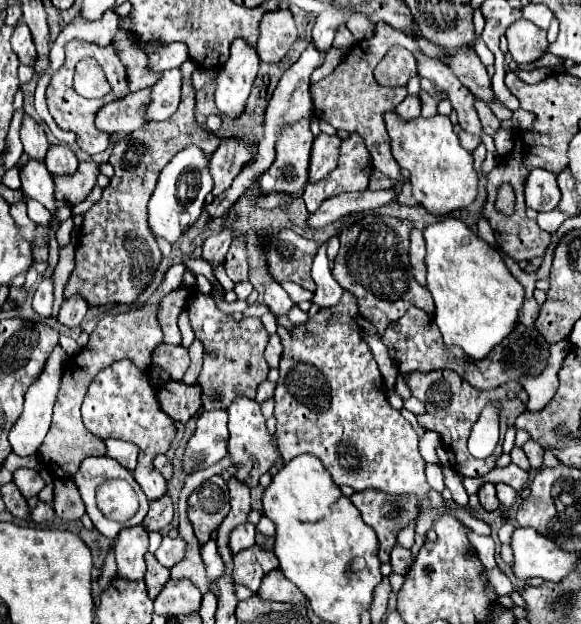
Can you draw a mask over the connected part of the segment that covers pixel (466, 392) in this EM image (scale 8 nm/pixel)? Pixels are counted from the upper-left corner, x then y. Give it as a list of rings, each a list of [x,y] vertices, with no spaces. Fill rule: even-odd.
[[[442,369],[442,371],[430,371],[430,373],[412,373],[412,377],[408,377],[408,383],[410,383],[410,391],[414,397],[418,397],[424,407],[426,407],[426,413],[424,415],[418,415],[418,423],[420,427],[424,429],[434,429],[436,433],[440,433],[442,437],[442,445],[444,449],[448,451],[448,457],[450,457],[450,467],[464,475],[464,477],[480,477],[480,475],[486,475],[488,471],[494,469],[494,461],[502,455],[502,441],[504,441],[504,433],[506,429],[516,421],[516,417],[520,413],[526,411],[526,405],[514,397],[514,399],[508,399],[506,393],[512,391],[512,393],[518,393],[522,391],[522,385],[516,385],[516,383],[508,383],[508,385],[500,385],[498,389],[492,389],[490,393],[476,393],[476,389],[472,389],[472,385],[468,385],[458,373],[450,371],[450,369]],[[488,403],[498,403],[500,411],[500,441],[496,445],[496,451],[490,459],[474,459],[468,449],[466,449],[466,441],[468,441],[468,435],[470,435],[470,429],[472,425],[478,421],[482,409],[488,405]]]

